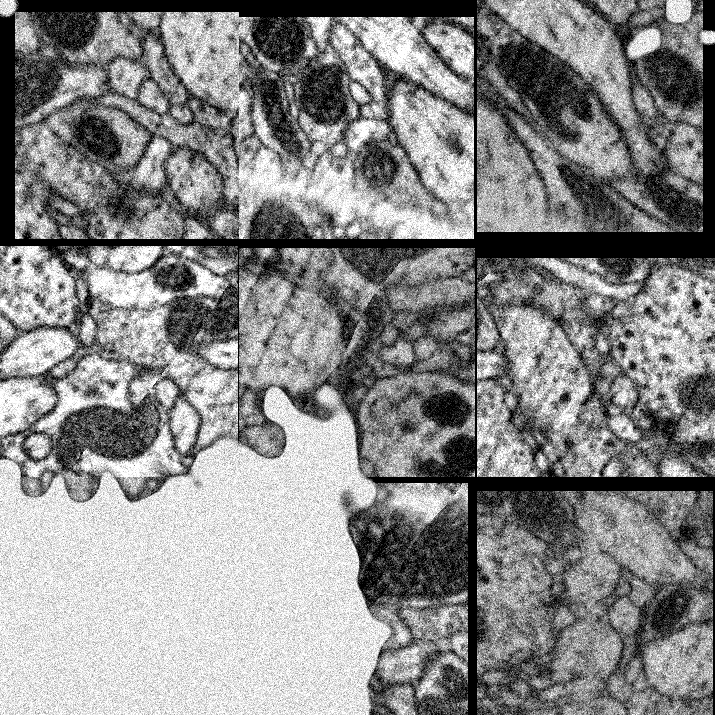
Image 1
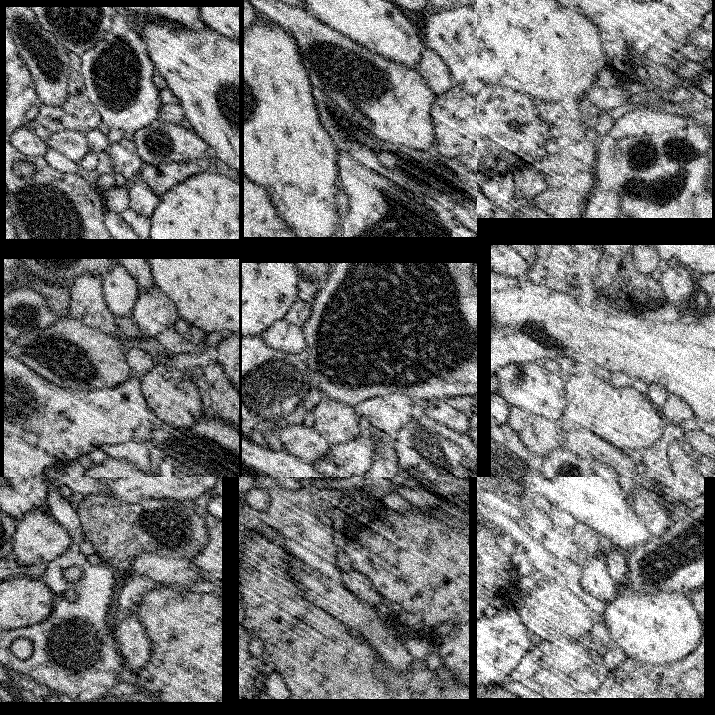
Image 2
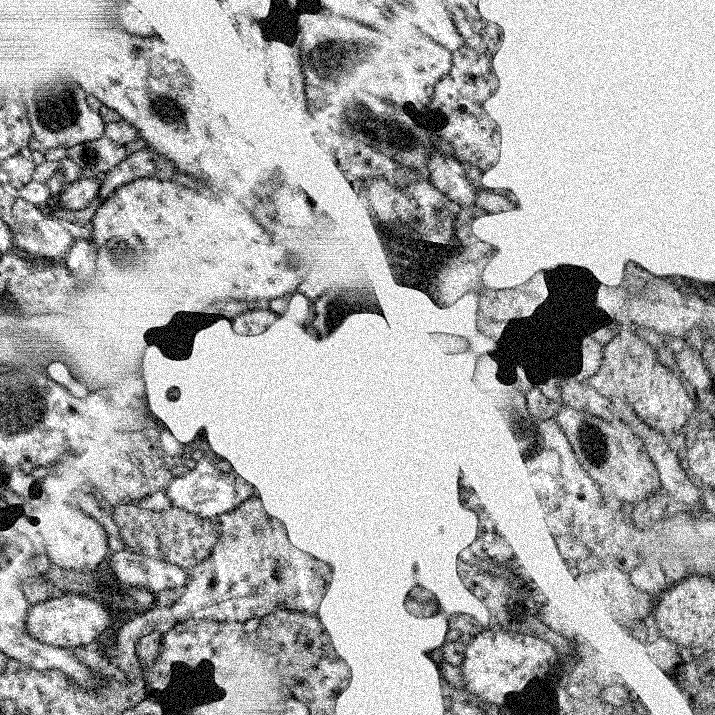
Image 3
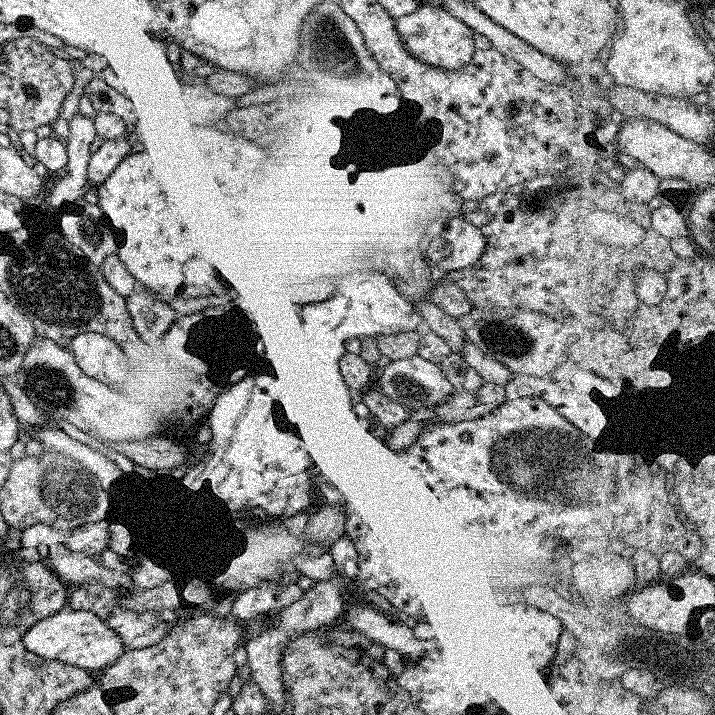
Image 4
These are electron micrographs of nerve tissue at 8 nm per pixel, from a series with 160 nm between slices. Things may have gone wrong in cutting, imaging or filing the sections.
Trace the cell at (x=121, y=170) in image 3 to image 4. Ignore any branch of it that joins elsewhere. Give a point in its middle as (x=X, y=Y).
(x=197, y=105)

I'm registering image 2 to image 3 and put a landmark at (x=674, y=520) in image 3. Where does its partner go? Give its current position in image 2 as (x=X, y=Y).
(x=625, y=516)

